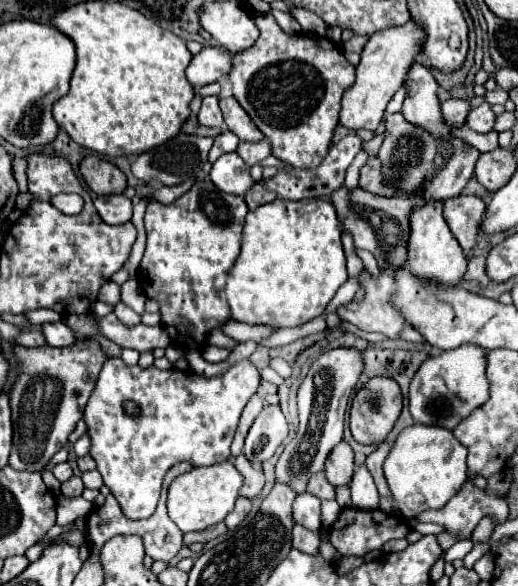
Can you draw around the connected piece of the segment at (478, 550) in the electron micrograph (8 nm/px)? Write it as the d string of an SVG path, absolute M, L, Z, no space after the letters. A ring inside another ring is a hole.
M475 543L472 550L463 559L464 566L472 569L475 562L489 550L490 546L488 543Z

